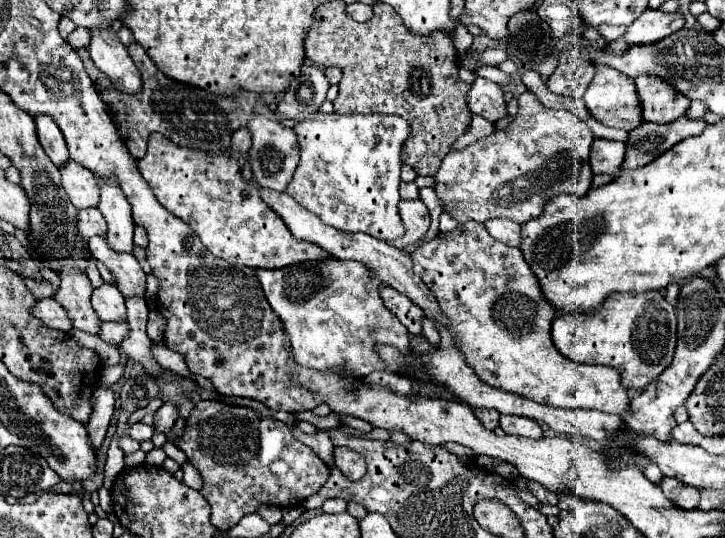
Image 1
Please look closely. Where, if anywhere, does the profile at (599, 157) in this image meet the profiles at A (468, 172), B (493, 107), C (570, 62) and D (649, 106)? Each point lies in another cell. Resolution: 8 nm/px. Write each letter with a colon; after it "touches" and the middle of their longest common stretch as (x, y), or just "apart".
A: touches (589, 157)
B: apart
C: apart
D: apart

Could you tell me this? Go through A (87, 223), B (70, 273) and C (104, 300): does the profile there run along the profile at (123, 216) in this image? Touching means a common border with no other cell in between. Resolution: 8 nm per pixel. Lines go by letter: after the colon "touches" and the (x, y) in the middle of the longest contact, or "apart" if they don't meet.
A: touches (103, 217)
B: apart
C: apart

